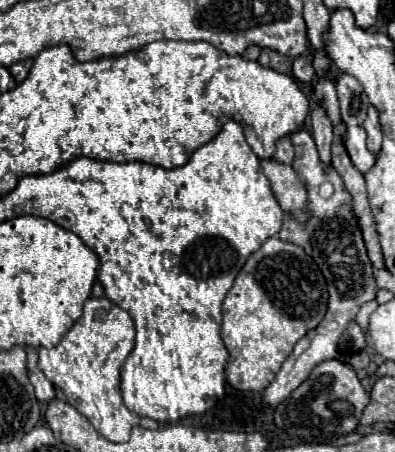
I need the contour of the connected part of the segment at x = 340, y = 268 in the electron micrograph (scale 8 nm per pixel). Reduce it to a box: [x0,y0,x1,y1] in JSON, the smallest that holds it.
[263,129,375,407]

